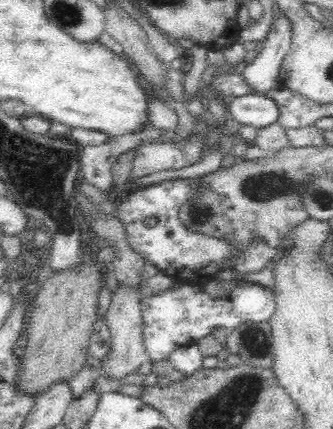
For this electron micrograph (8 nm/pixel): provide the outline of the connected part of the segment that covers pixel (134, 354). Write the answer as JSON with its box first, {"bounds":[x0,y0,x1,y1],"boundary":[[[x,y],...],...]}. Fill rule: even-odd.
{"bounds":[93,289,148,381],"boundary":[[[117,289],[112,295],[111,305],[105,317],[105,323],[109,330],[109,341],[106,354],[99,359],[93,359],[102,371],[104,377],[111,381],[121,381],[129,377],[131,373],[139,370],[141,365],[148,361],[146,347],[143,343],[143,318],[140,308],[140,298],[132,291]]]}

